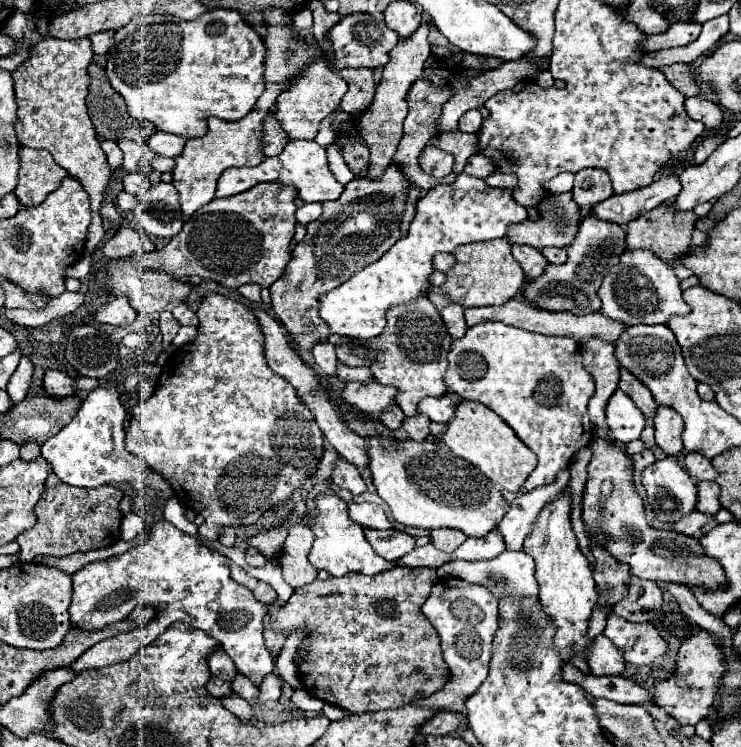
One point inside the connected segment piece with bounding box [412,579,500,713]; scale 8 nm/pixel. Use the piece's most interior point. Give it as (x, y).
(466, 617)

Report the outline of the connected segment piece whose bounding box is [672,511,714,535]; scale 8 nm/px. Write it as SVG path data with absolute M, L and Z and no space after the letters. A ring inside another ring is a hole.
M694 511L694 513L688 513L686 517L682 517L682 521L676 521L672 525L674 531L678 533L684 533L684 535L696 535L708 521L712 521L714 517L712 515L706 515L706 513L700 513L700 511Z

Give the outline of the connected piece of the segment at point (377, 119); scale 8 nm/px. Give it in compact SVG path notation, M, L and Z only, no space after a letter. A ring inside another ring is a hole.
M422 23L410 37L404 37L398 41L398 45L390 51L390 61L384 65L382 79L376 87L376 95L372 105L360 115L360 139L370 147L370 169L368 177L378 179L390 165L400 137L402 137L402 121L408 113L408 103L406 103L406 93L410 85L422 77L424 73L424 61L430 57L430 41L428 41L430 27L428 23Z

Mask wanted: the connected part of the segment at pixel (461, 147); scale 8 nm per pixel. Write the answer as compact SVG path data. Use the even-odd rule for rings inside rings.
M454 129L450 133L440 133L438 147L442 151L448 151L454 155L454 173L462 173L464 165L470 155L478 153L478 135L476 133L464 133L460 129Z

